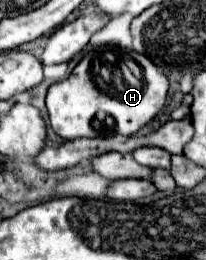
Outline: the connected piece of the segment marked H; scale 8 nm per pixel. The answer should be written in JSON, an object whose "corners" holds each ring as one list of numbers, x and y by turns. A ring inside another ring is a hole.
{"corners":[[104,45,92,49,68,79,48,89,46,107,52,129,68,141,78,137,110,137,116,133,134,135,156,117,166,103,166,95,168,79,148,57,142,57,134,49],[106,117,112,117,114,123,106,125]]}

